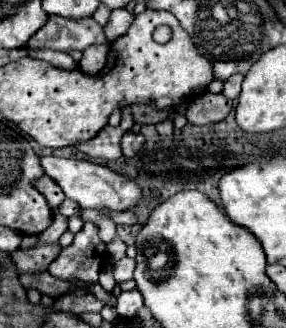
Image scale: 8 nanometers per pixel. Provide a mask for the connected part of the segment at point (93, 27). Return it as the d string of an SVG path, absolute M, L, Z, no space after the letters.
M50 16L48 22L34 34L34 38L28 42L30 50L50 48L50 50L84 50L92 44L104 44L108 42L104 36L102 26L94 18L82 18L82 20L68 20L60 16Z

